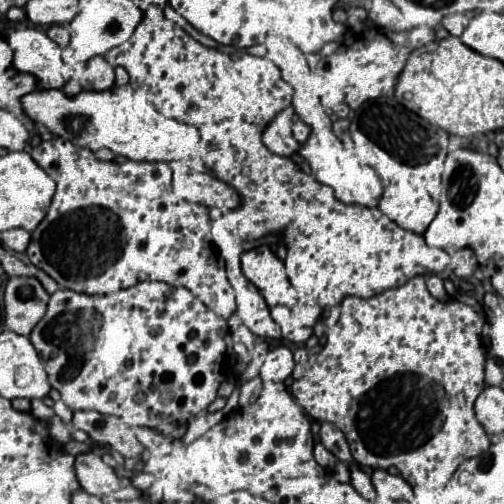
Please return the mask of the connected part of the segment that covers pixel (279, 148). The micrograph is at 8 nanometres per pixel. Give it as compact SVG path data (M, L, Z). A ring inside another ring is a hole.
M286 108L264 128L262 140L270 152L280 156L292 156L298 150L300 144L292 136L292 116L294 110Z

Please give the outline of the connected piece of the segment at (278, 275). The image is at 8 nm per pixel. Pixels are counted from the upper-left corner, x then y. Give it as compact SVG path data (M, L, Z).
M262 244L246 254L242 254L244 276L260 290L268 306L294 306L298 302L296 290L286 276L284 262Z

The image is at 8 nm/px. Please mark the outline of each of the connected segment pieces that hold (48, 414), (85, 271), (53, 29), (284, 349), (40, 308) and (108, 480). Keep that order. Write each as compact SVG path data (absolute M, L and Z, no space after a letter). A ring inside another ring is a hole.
M32 400L32 414L34 414L36 418L52 418L54 410L48 408L42 400Z
M62 138L40 142L30 154L34 162L56 180L56 194L46 218L32 232L26 254L34 266L54 278L60 288L82 294L112 294L144 280L158 280L170 286L188 288L222 318L230 318L236 312L226 262L237 256L233 252L235 241L229 240L228 235L236 229L236 210L240 210L240 206L234 210L222 210L178 200L172 192L172 170L166 162L102 162L96 160L92 150L78 148Z
M48 26L46 28L46 34L60 46L60 48L66 48L68 46L68 30L64 26Z
M276 346L268 352L264 366L260 370L260 378L264 382L284 382L294 370L294 356L288 346Z
M10 278L6 284L4 292L4 322L6 326L20 334L28 336L30 330L40 322L48 306L48 292L42 288L38 278ZM22 286L32 286L34 288L34 298L32 300L20 300L16 290Z
M94 452L78 454L74 462L74 472L82 490L94 496L110 496L120 486L114 470L104 464L104 460Z

